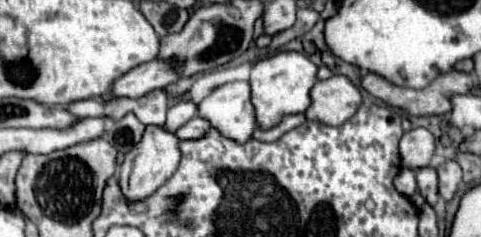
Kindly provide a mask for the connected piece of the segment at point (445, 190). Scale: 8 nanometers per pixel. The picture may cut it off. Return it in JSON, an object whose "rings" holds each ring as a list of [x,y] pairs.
{"rings":[[[448,161],[442,167],[438,167],[438,173],[440,173],[440,197],[450,201],[462,183],[462,169],[456,161]]]}

